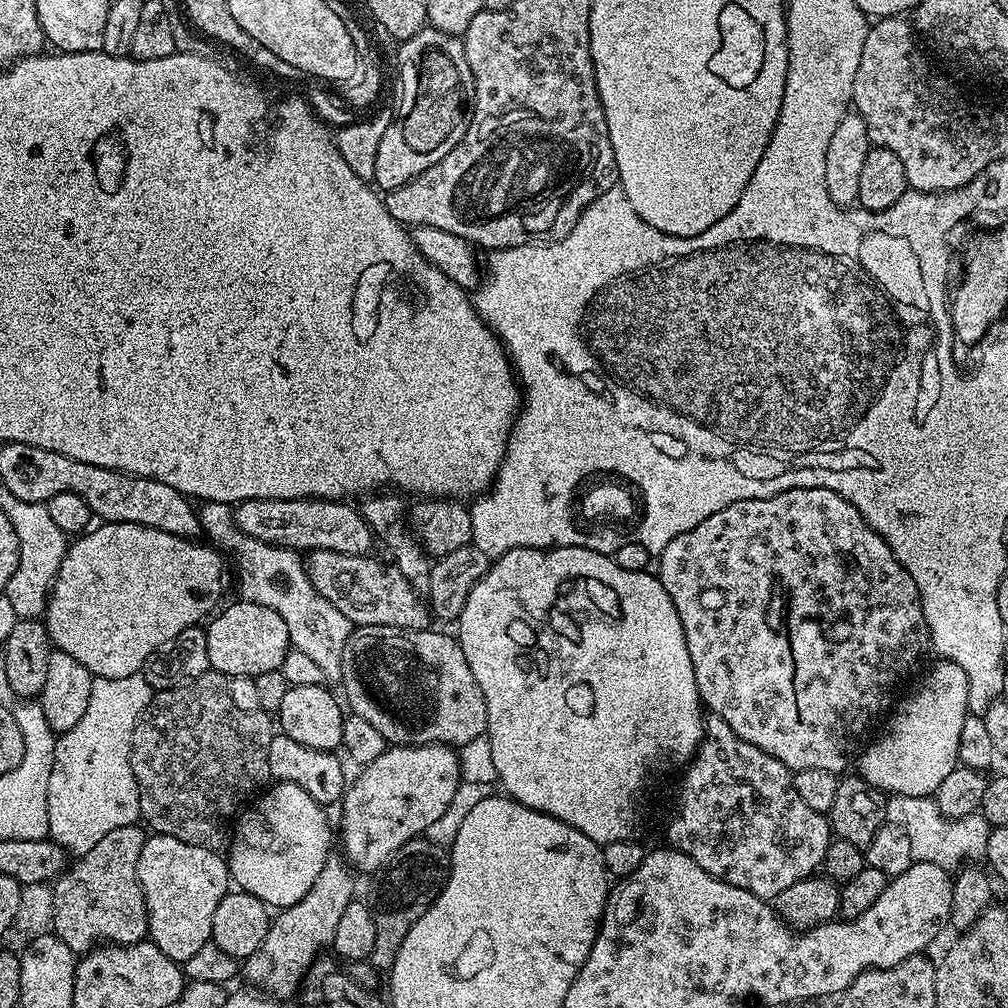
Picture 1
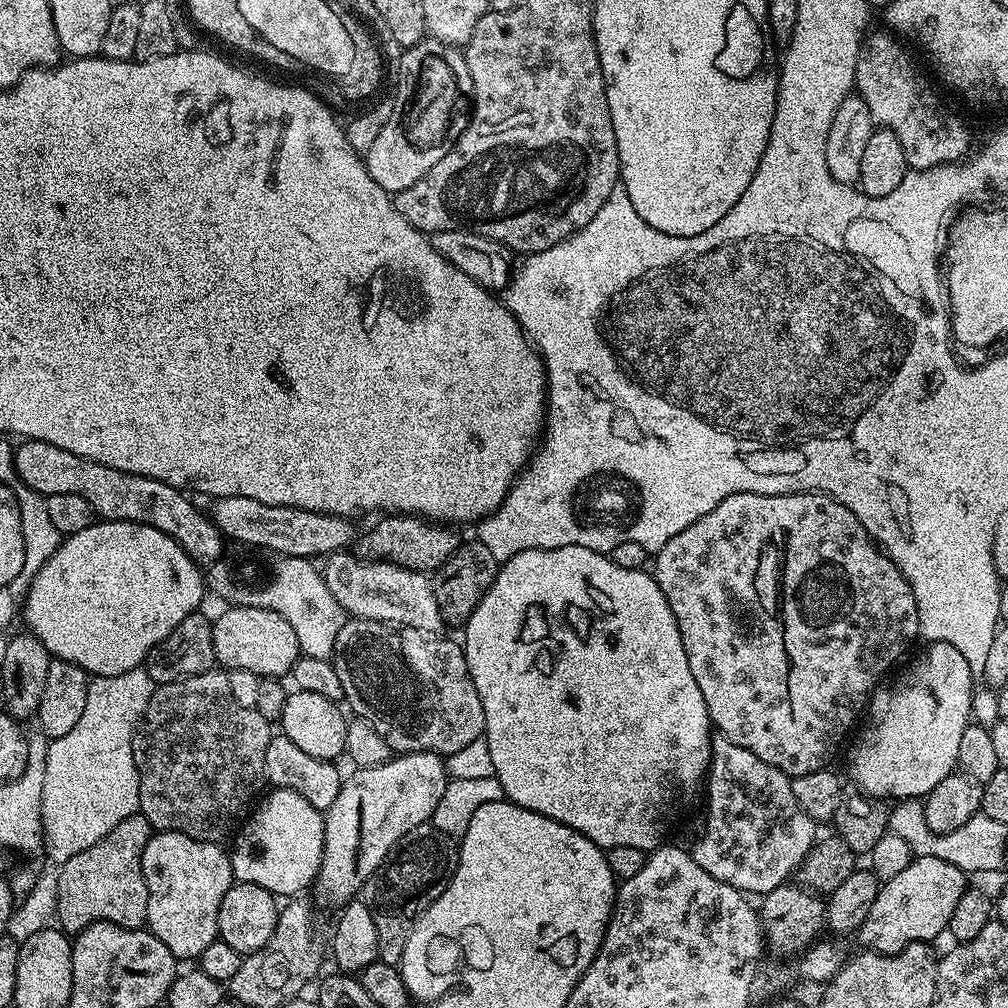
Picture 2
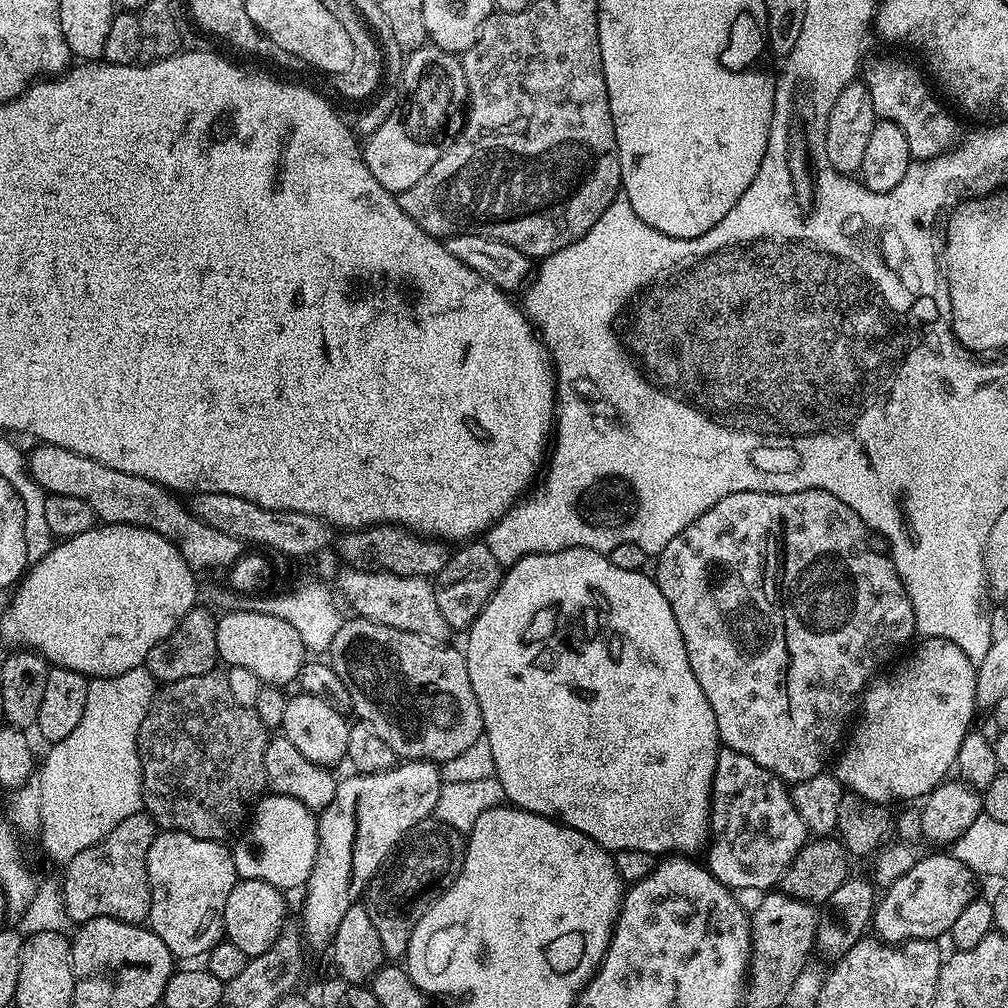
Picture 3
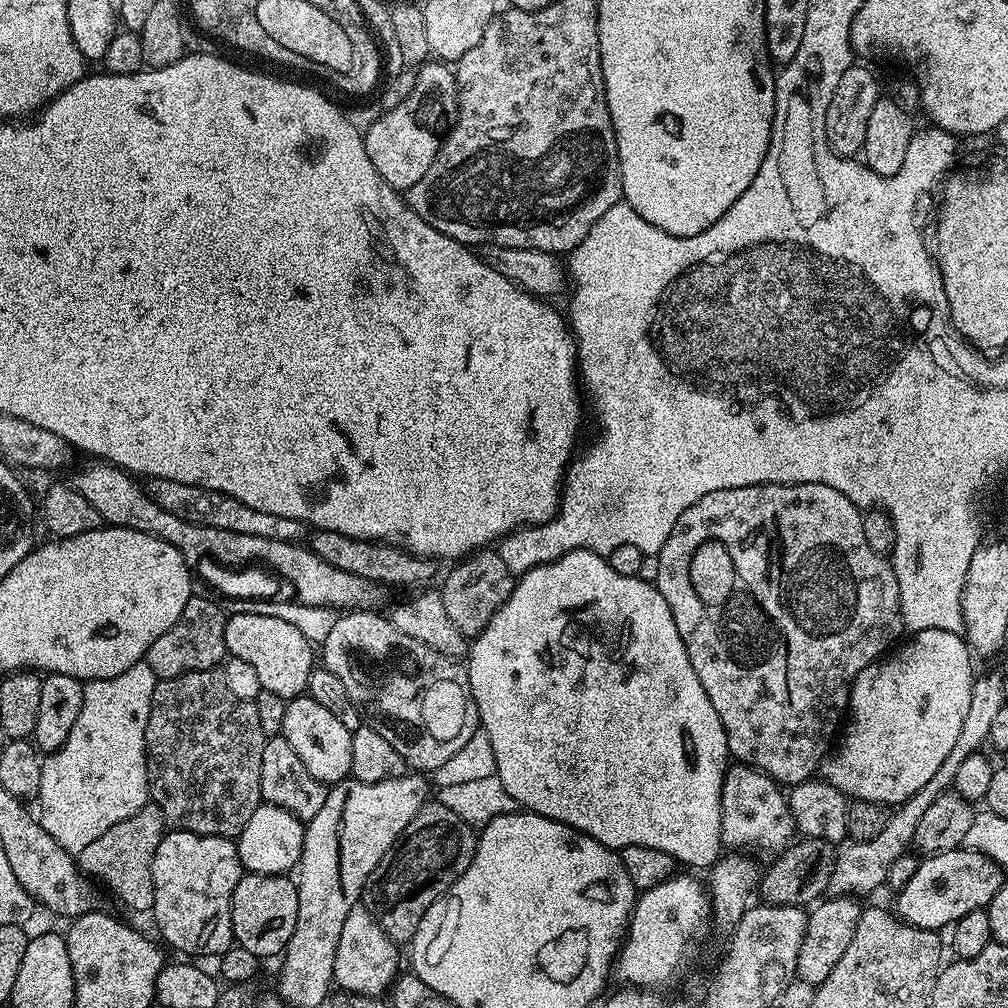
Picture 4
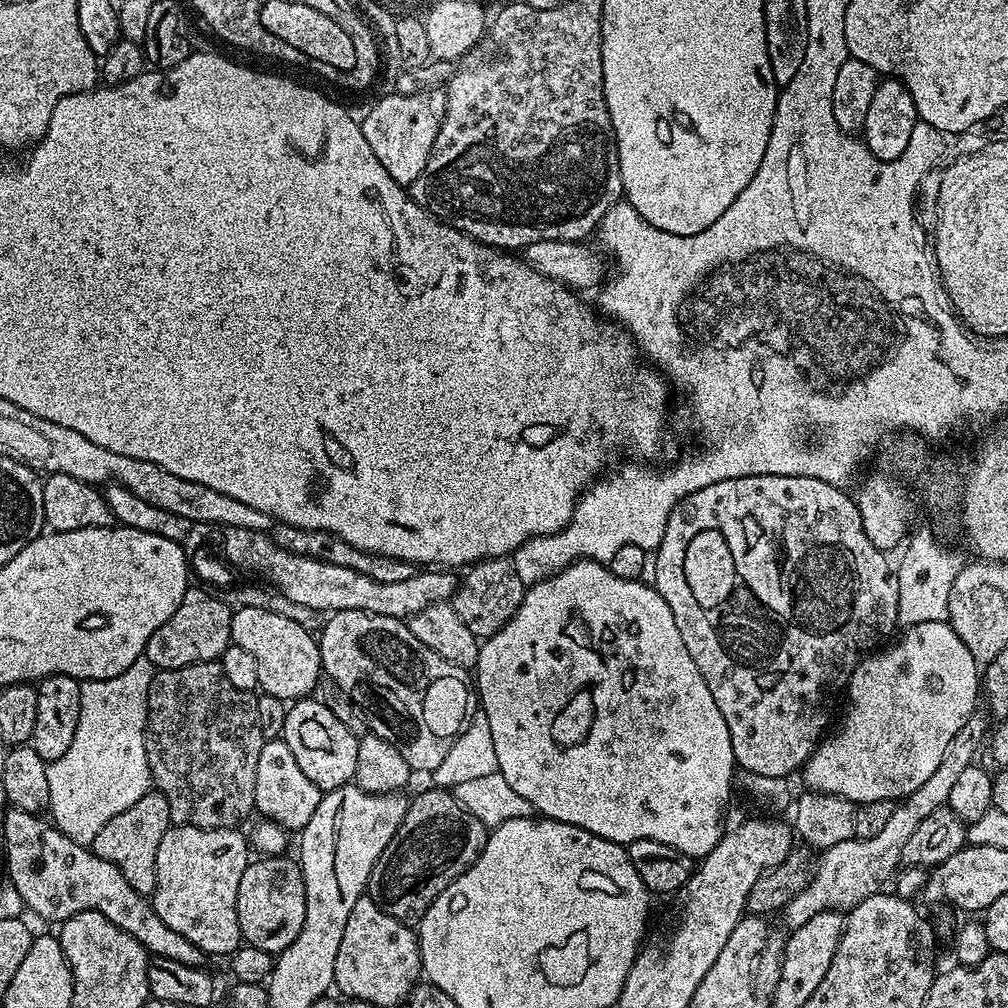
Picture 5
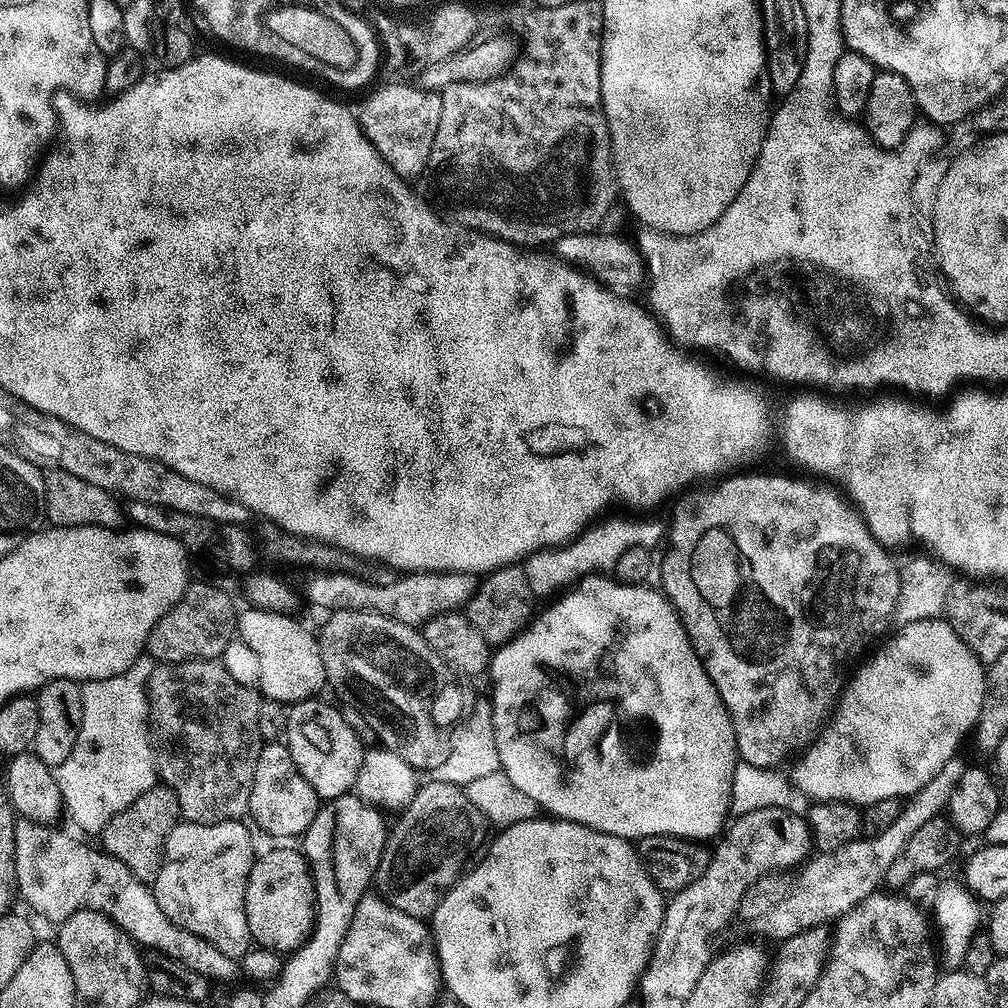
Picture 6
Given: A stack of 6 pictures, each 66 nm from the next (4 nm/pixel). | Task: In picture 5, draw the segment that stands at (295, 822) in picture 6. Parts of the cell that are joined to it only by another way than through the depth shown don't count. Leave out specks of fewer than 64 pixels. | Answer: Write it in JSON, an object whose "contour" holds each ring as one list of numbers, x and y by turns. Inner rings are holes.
{"contour":[[283,738,279,740,265,740,262,750,258,754,258,775,254,777,255,811,265,820,273,820,285,830,299,830,314,818,314,810,318,810,318,802,322,793,294,759,290,746,286,746]]}

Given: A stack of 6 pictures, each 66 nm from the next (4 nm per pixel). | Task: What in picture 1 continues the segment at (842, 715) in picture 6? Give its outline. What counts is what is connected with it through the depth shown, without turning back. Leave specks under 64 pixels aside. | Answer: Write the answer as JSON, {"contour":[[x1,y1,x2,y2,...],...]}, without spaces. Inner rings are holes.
{"contour":[[936,662,924,685,901,702,888,724,888,733,863,749,859,775,885,794,931,797,942,786,946,774,958,766,958,737,968,715,966,674,954,662]]}

